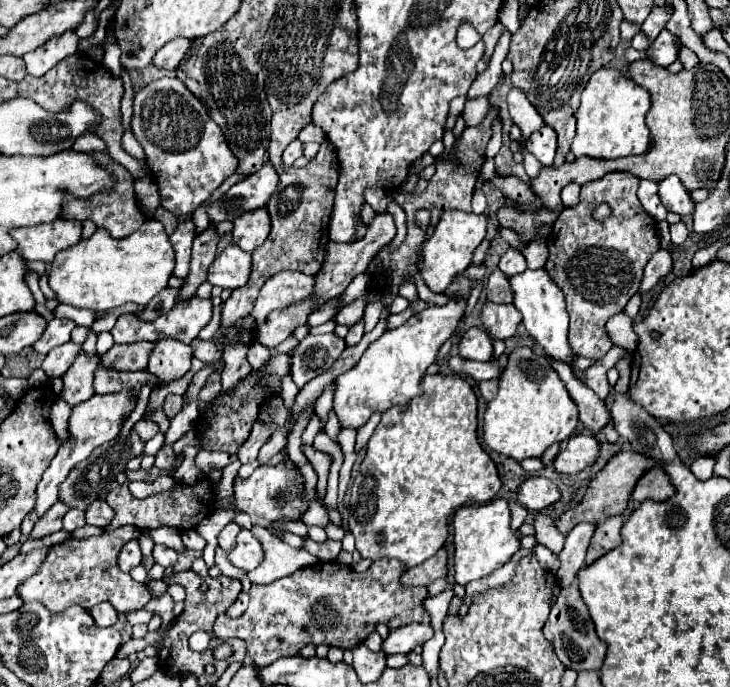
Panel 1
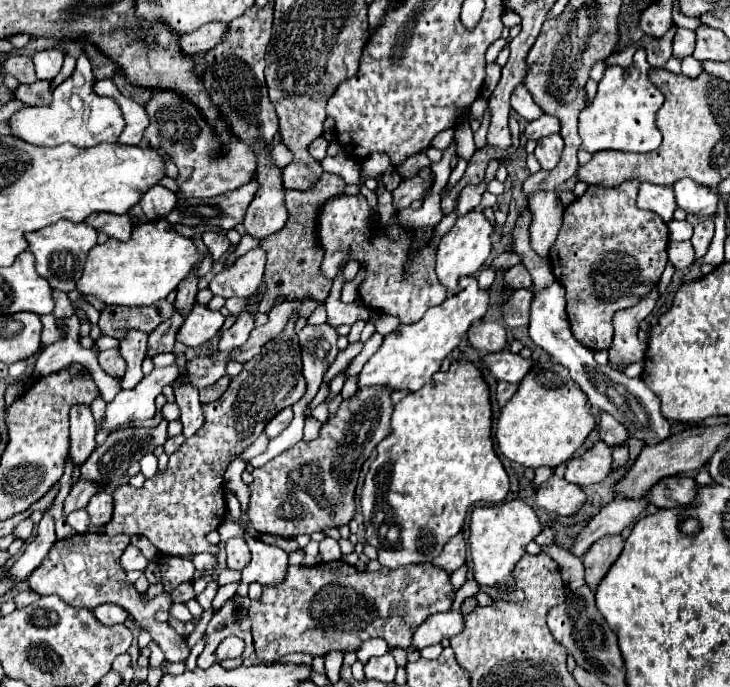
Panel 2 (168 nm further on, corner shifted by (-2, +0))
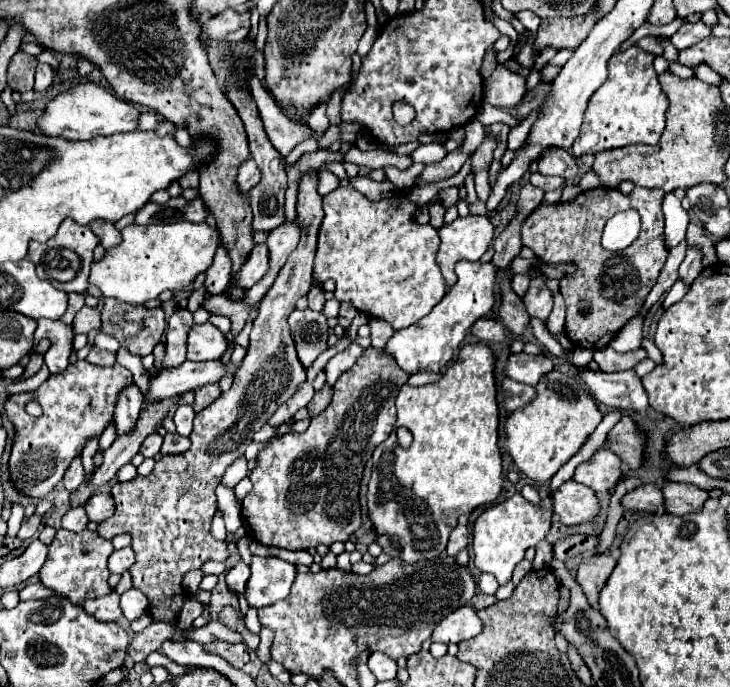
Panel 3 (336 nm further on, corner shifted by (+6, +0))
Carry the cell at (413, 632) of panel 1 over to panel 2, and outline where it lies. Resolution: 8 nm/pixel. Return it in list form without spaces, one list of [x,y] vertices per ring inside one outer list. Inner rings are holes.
[[[448,610],[444,614],[434,614],[424,622],[424,626],[416,628],[412,638],[412,648],[426,648],[432,644],[440,644],[446,638],[452,638],[464,630],[464,614],[460,610]]]

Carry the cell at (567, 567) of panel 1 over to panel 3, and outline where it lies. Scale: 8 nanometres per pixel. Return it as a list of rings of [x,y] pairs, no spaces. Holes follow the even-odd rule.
[[[644,484],[634,488],[622,498],[624,510],[636,510],[636,512],[658,512],[662,508],[662,494],[656,484]]]

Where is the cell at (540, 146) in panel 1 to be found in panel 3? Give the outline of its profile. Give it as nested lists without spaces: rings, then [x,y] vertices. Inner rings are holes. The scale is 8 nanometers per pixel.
[[[544,150],[542,158],[538,158],[538,172],[544,176],[562,176],[564,180],[572,180],[578,172],[578,166],[566,150]]]

